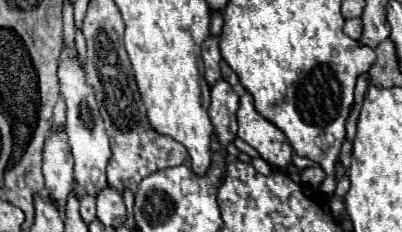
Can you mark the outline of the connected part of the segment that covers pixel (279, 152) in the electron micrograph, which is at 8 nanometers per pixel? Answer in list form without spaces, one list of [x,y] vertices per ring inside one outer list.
[[[249,93],[241,95],[237,121],[239,121],[237,135],[245,143],[249,143],[267,163],[271,163],[279,169],[285,169],[291,165],[293,149],[291,149],[285,133],[255,111],[253,97]]]

